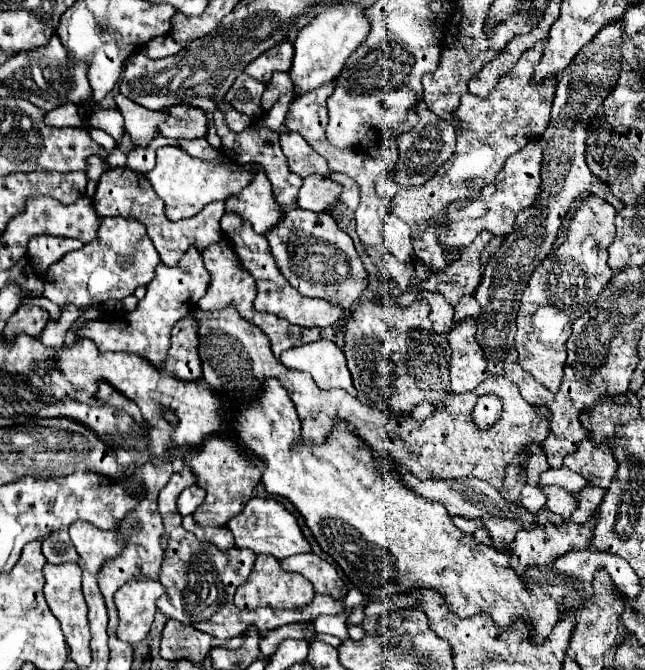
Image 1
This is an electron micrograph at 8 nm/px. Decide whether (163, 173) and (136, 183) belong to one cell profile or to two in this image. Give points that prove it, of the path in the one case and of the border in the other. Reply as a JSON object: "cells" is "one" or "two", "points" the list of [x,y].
{"cells":"two","points":[[146,174],[155,193],[159,195],[165,204],[166,216],[174,222],[197,216],[197,213],[205,205],[213,203],[213,201],[224,201]]}

